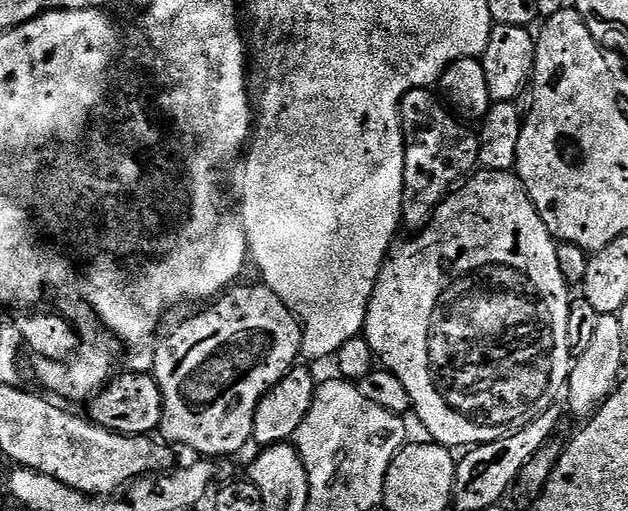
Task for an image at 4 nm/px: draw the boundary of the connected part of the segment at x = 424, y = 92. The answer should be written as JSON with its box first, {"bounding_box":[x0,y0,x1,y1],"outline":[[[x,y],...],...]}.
{"bounding_box":[401,88,478,232],"outline":[[[429,88],[408,90],[401,99],[401,131],[405,141],[401,221],[406,227],[409,225],[413,232],[424,227],[437,211],[437,205],[448,198],[454,187],[478,165],[478,135],[460,126],[465,124],[458,121],[433,92]]]}

